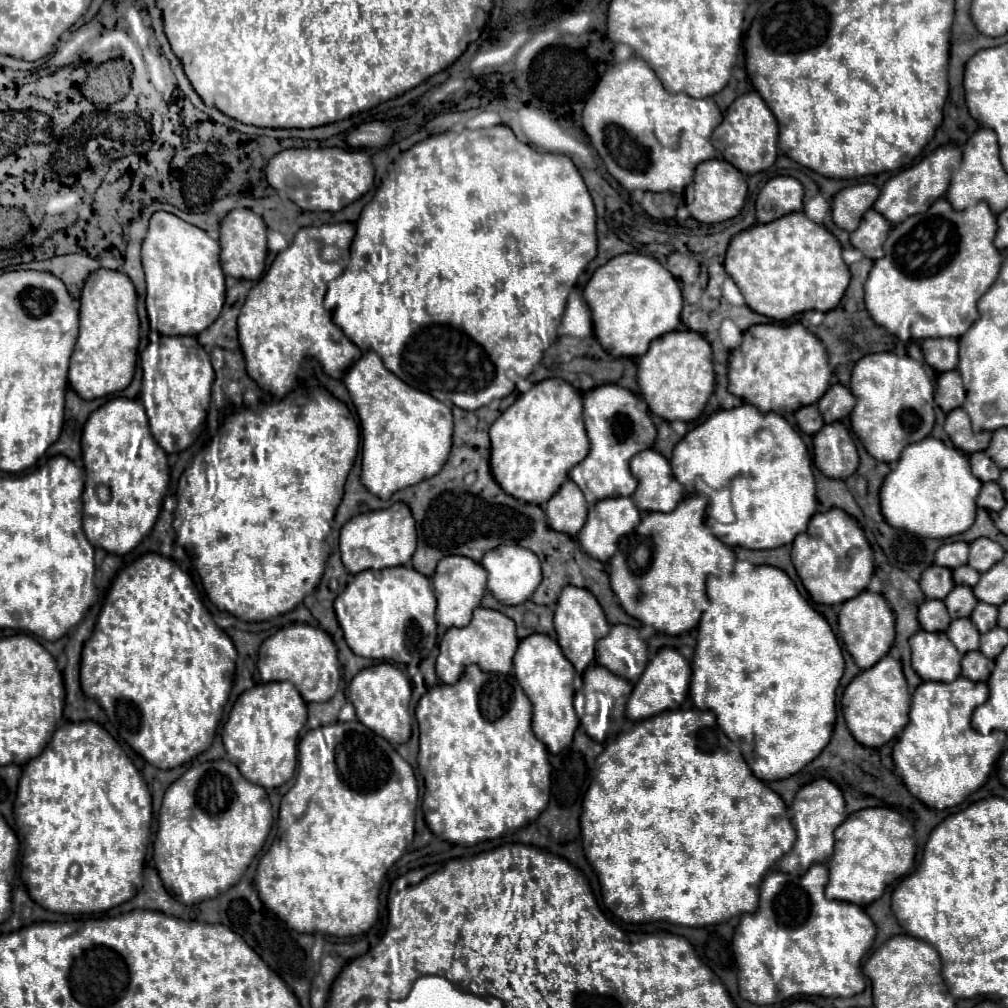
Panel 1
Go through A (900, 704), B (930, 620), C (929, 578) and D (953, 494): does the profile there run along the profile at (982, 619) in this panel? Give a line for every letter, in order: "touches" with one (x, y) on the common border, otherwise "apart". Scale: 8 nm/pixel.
A: apart
B: apart
C: apart
D: apart

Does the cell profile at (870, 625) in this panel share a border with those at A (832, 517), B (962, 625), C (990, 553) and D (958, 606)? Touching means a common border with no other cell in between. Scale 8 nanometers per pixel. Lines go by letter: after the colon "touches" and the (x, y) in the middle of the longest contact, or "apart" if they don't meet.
A: touches (850, 598)
B: apart
C: apart
D: apart

